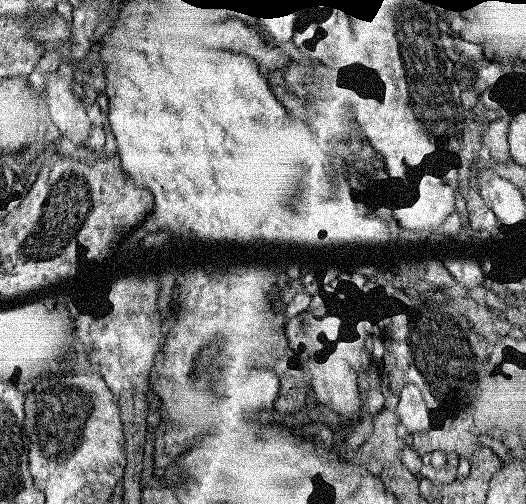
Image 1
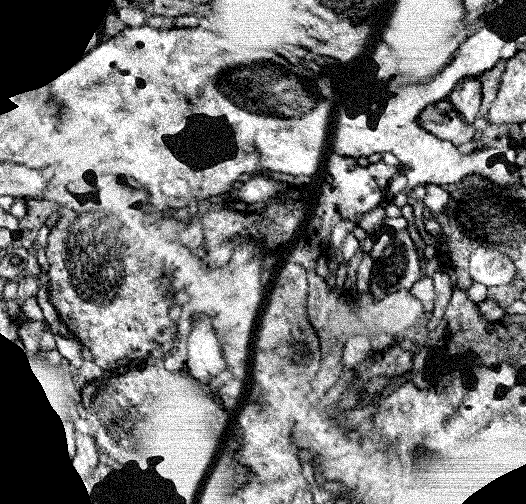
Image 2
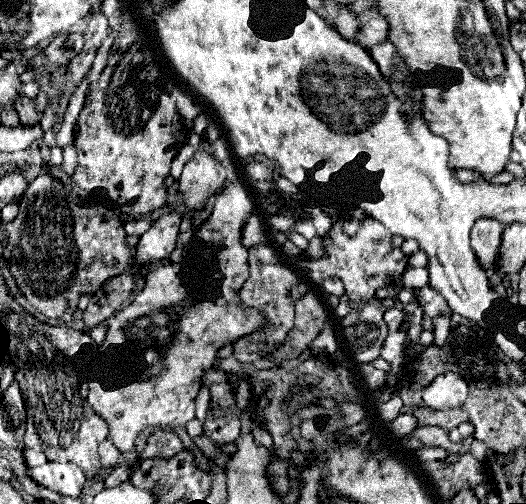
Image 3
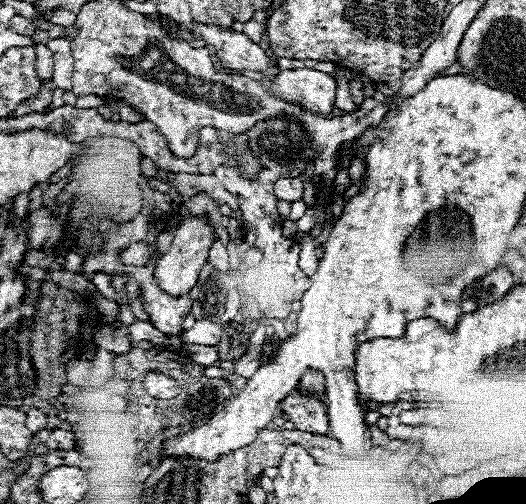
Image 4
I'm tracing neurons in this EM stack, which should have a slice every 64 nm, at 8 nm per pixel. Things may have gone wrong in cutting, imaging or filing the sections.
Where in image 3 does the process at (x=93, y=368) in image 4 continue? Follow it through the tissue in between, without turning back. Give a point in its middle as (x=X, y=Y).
(x=433, y=437)

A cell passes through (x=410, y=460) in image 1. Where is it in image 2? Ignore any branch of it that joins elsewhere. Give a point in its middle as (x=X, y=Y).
(x=490, y=310)

